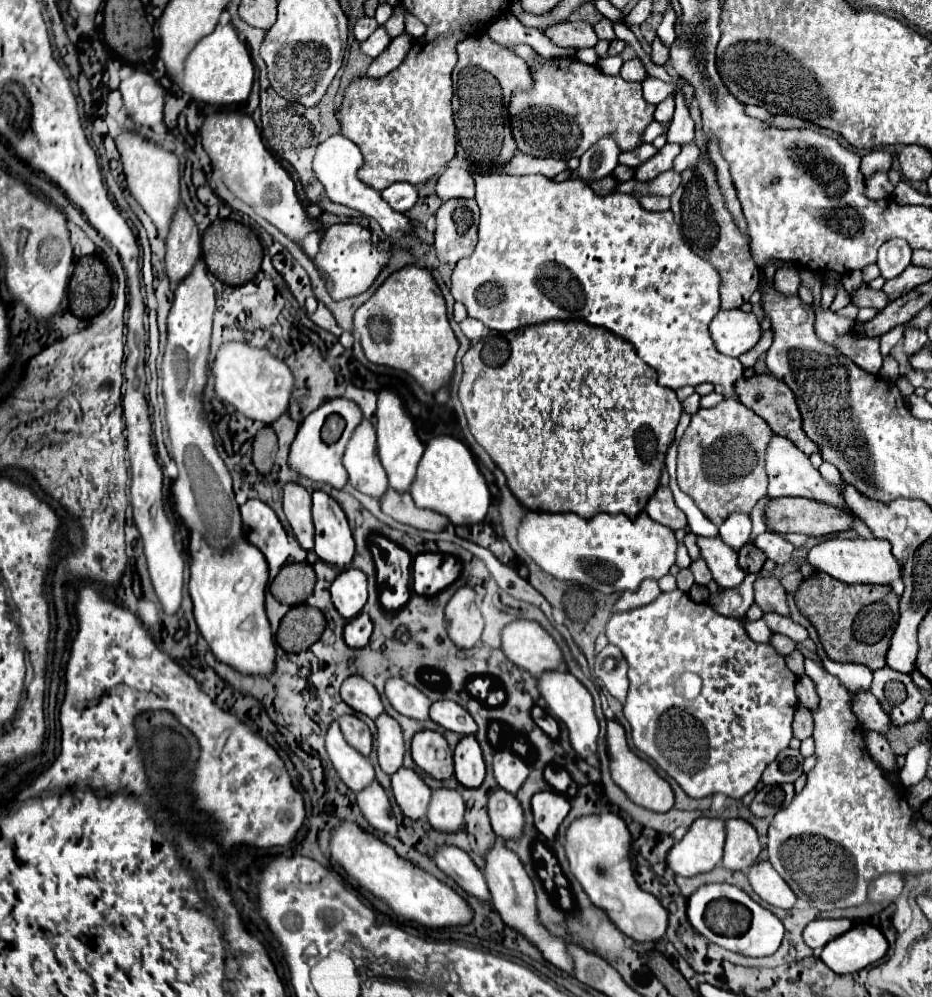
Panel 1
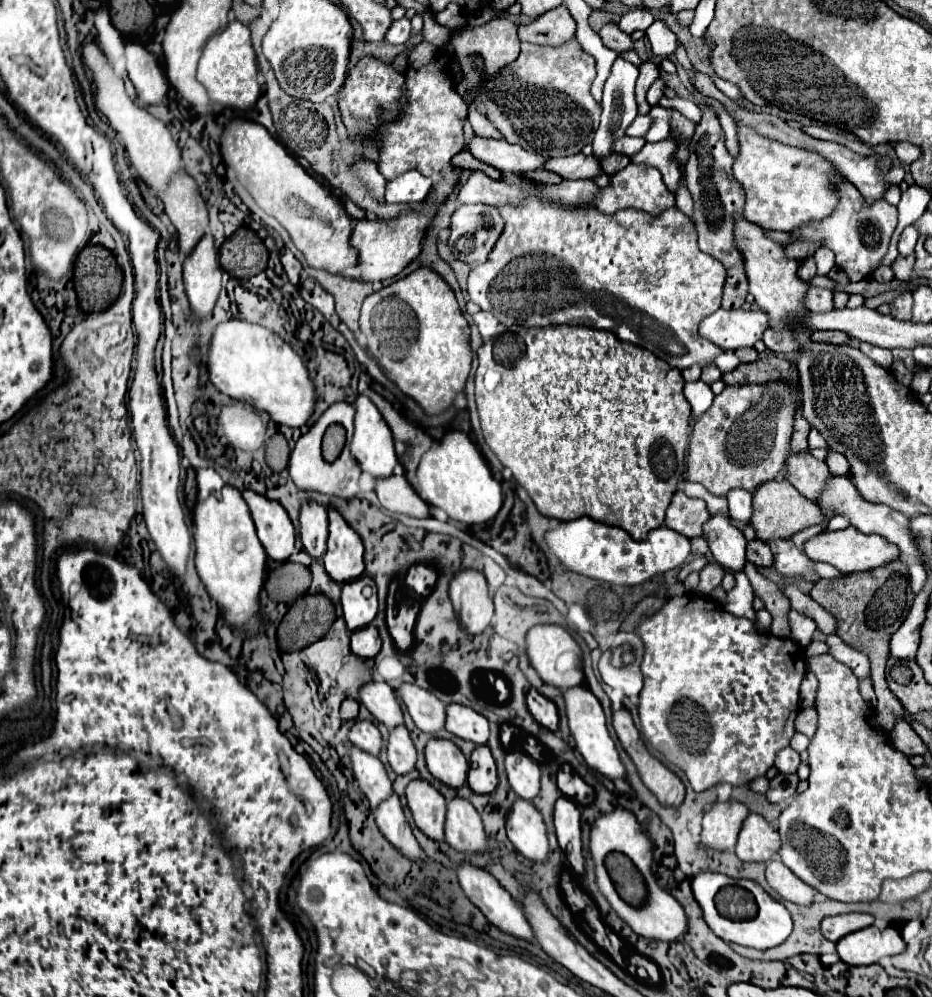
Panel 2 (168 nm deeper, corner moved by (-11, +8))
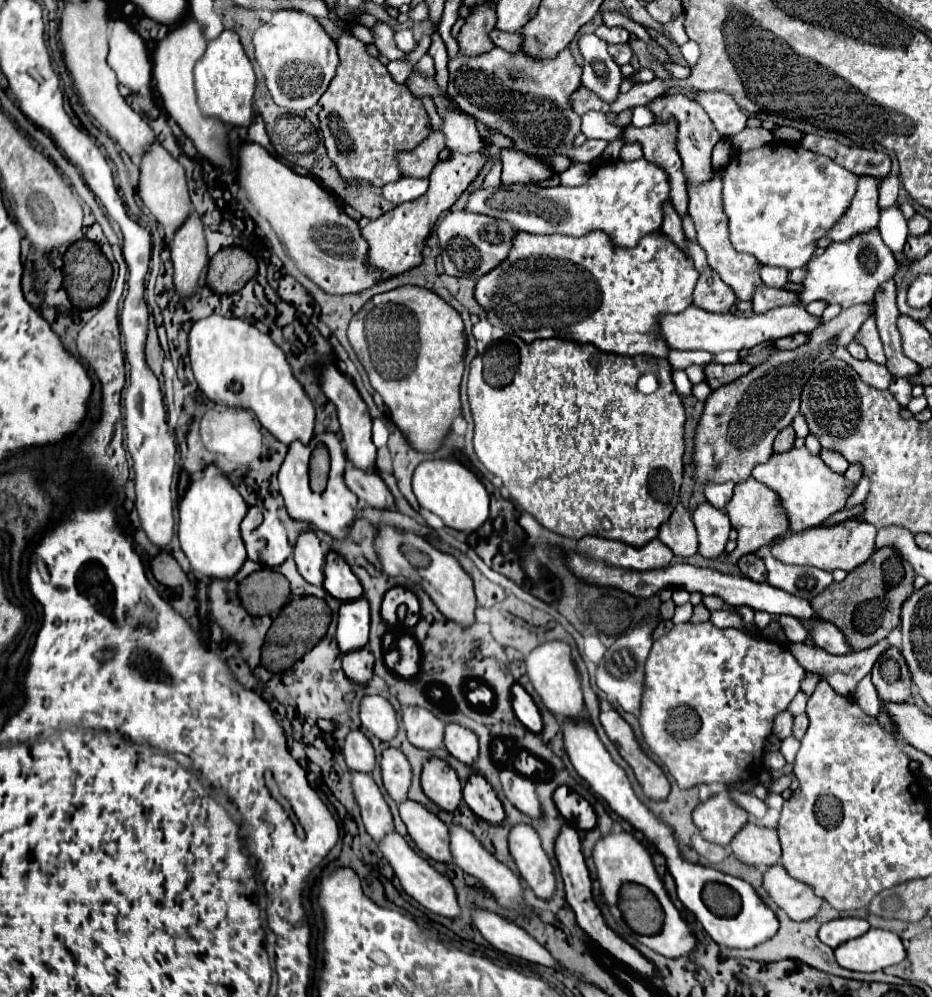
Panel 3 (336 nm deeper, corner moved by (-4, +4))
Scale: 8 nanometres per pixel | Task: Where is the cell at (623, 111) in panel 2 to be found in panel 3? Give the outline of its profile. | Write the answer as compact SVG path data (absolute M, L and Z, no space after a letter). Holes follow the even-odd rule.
M587 33L579 37L579 53L583 55L583 87L599 95L603 101L615 101L623 75L619 65L607 53L607 43L597 35Z

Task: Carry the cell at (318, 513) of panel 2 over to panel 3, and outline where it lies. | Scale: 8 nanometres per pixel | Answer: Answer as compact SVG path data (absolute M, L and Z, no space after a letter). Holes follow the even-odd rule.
M301 533L293 551L293 559L297 563L299 573L311 585L323 583L323 569L325 569L325 551L319 545L315 533Z

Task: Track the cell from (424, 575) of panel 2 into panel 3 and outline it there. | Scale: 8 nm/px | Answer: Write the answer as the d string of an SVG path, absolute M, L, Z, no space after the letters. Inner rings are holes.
M393 587L393 589L389 589L385 593L383 605L381 605L383 623L389 625L389 627L397 627L399 625L399 617L395 617L399 605L405 605L407 607L407 613L405 613L405 619L403 619L401 625L405 629L415 627L417 621L419 621L419 601L417 601L417 597L411 591L407 591L403 587Z

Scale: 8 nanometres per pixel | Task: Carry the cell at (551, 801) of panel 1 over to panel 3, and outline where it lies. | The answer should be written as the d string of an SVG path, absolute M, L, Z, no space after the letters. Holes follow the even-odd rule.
M565 825L563 831L561 831L561 835L557 837L555 853L557 853L557 861L559 861L559 867L561 867L563 881L565 881L567 903L569 903L571 909L575 911L577 923L579 923L579 927L585 931L585 935L587 935L589 939L593 939L605 953L609 953L613 959L621 961L623 965L627 965L631 971L639 973L641 977L647 977L647 979L657 977L655 965L653 965L649 959L645 959L633 945L629 945L621 935L617 935L613 929L609 929L609 925L605 923L605 919L603 919L603 915L601 915L601 911L599 911L599 907L595 905L593 895L591 895L591 879L589 879L589 871L587 871L583 853L581 853L581 839L579 839L579 833L577 833L571 825Z

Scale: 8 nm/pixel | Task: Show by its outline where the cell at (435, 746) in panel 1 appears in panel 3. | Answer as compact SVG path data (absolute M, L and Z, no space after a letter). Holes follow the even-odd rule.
M431 759L423 767L421 775L423 793L443 811L451 813L463 803L461 795L461 783L457 779L457 773L441 759Z

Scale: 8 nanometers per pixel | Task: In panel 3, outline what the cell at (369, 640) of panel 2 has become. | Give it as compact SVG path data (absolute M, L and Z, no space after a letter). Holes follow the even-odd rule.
M359 649L355 653L347 653L343 657L343 671L347 675L349 681L357 683L357 685L367 685L373 677L373 655L371 651Z

